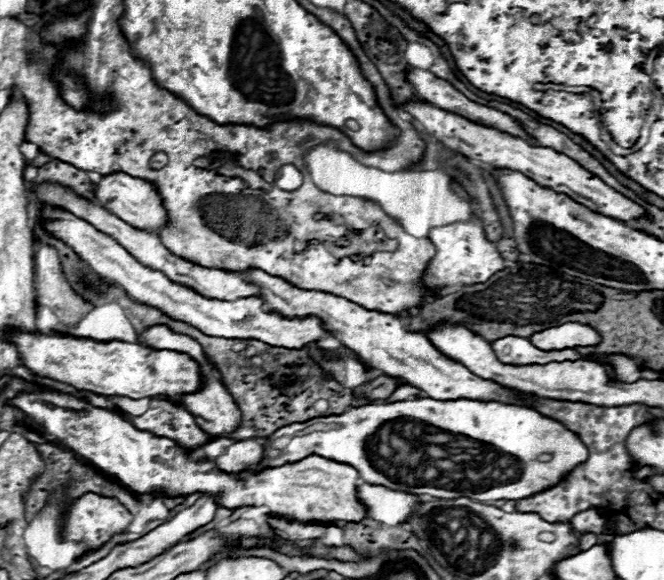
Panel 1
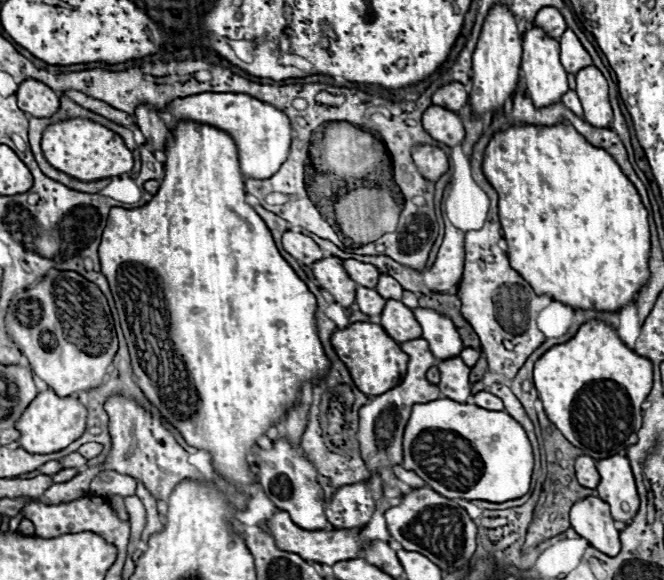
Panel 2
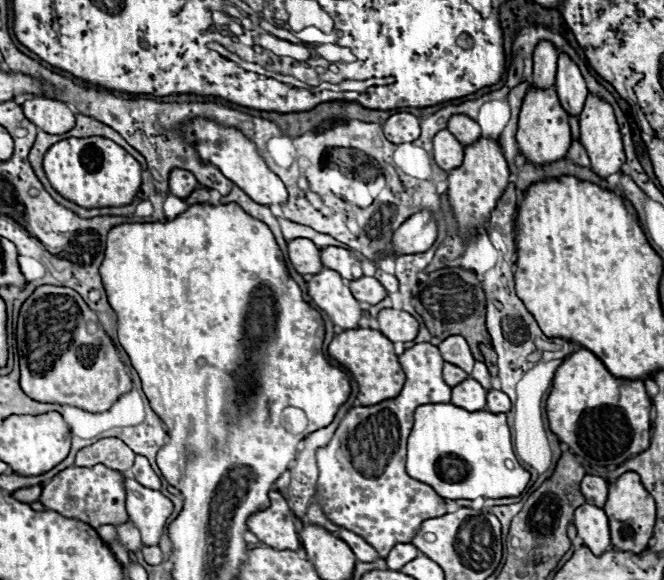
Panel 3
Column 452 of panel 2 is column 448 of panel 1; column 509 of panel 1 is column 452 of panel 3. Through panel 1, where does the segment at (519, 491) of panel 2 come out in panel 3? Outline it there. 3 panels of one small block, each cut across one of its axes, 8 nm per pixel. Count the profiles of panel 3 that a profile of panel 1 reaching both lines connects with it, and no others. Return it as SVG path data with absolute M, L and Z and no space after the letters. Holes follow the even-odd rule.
M422 404L416 408L414 428L408 438L406 472L432 486L446 500L512 498L530 480L530 472L516 462L512 452L506 414L468 412L454 404ZM506 460L512 460L514 468L508 468Z

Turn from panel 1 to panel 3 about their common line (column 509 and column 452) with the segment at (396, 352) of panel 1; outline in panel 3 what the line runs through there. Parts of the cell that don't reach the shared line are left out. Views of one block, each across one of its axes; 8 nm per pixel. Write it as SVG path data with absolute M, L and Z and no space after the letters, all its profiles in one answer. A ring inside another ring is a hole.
M466 378L452 388L452 404L468 412L478 412L486 408L486 394L488 390L484 390L474 378Z

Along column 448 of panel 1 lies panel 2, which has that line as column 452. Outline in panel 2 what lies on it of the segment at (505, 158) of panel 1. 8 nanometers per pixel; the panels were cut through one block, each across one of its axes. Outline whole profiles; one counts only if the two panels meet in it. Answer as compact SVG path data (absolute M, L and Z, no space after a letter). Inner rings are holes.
M430 106L424 116L422 116L422 122L424 122L424 130L438 142L454 148L458 144L462 144L464 140L464 126L458 118L456 112L450 112L442 106Z

